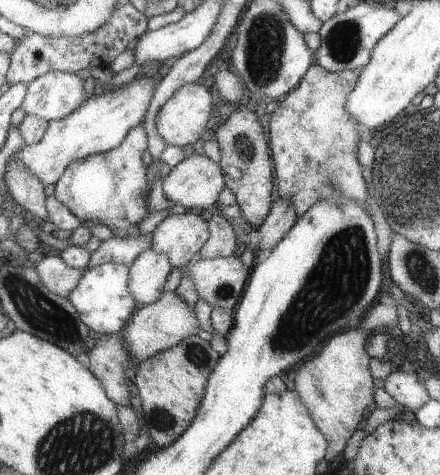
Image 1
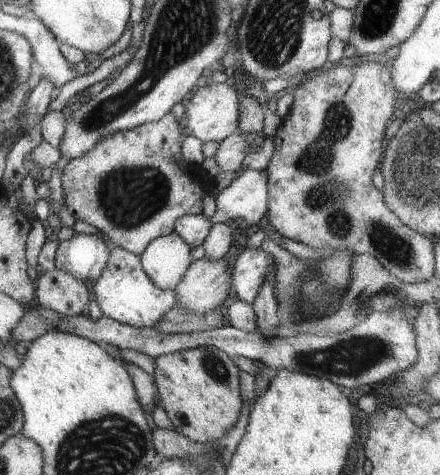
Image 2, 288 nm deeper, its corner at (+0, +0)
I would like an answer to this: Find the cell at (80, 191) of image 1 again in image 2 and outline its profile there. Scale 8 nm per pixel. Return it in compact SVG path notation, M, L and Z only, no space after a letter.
M173 114L163 116L163 120L141 124L125 132L113 132L105 136L91 152L71 160L61 172L63 196L69 214L75 220L83 220L107 236L111 246L119 246L131 254L141 256L151 240L159 236L169 236L175 230L175 222L181 216L197 216L203 210L203 196L213 192L213 178L201 166L191 166L181 160L179 148L185 134L177 124Z

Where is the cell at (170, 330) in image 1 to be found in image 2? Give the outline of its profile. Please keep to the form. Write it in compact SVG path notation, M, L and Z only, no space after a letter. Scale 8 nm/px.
M225 258L195 260L187 268L181 282L175 286L175 296L179 298L179 304L175 304L175 308L185 308L185 310L195 312L195 314L213 312L219 304L231 300L231 266L227 264Z

